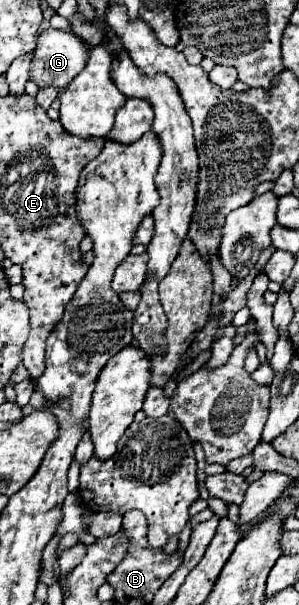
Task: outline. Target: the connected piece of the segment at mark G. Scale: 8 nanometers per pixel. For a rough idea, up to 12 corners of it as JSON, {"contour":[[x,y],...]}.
{"contour":[[45,28],[29,80],[63,90],[87,66],[89,46]]}

